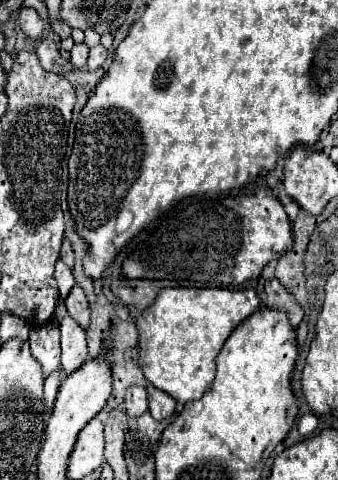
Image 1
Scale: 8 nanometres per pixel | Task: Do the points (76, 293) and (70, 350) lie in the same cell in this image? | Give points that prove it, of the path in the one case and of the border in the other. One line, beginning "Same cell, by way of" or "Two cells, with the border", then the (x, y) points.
Two cells, with the border (68, 314), (73, 319), (75, 319), (75, 321), (78, 321), (81, 327), (86, 328)

